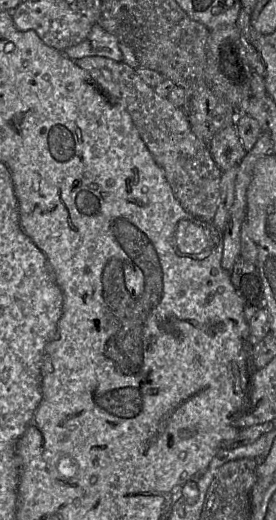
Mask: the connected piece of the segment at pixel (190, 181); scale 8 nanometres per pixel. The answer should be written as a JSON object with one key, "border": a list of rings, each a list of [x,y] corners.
{"border":[[[100,56],[74,61],[91,75],[110,99],[124,104],[154,160],[163,168],[165,177],[182,207],[193,216],[212,222],[219,205],[222,171],[213,159],[209,144],[192,131],[183,109],[173,105],[169,99],[159,96],[154,88],[124,62]]]}

